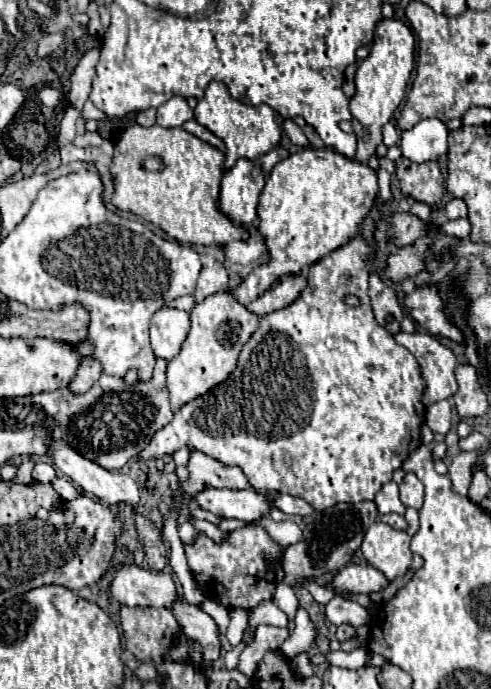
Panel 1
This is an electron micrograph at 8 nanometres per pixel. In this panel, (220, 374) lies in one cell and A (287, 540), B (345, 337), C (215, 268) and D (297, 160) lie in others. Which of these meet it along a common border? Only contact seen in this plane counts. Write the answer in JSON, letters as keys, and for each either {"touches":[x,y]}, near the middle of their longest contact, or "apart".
{"A":"apart","B":{"touches":[228,375]},"C":{"touches":[211,295]},"D":{"touches":[236,299]}}

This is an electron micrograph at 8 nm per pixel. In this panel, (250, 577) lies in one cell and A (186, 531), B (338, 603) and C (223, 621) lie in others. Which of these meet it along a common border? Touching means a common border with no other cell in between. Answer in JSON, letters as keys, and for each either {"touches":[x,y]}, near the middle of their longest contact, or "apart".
{"A":{"touches":[193,539]},"B":"apart","C":{"touches":[217,602]}}

